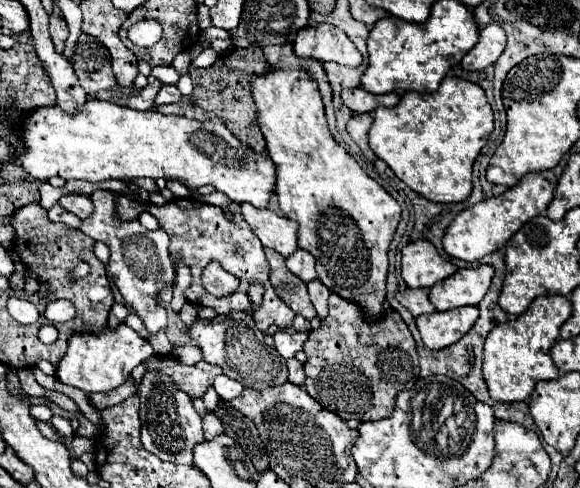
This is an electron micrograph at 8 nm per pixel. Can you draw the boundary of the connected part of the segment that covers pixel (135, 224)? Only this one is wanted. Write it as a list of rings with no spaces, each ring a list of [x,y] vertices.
[[[95,190],[91,196],[93,196],[95,212],[81,222],[79,230],[89,238],[105,242],[109,246],[111,258],[107,264],[107,274],[113,278],[125,302],[139,314],[139,318],[145,322],[147,330],[153,336],[159,330],[167,328],[167,310],[159,306],[157,292],[165,286],[171,286],[175,278],[175,270],[169,262],[169,236],[163,230],[145,230],[139,224],[139,220],[119,222],[113,208],[115,206],[113,192]]]

